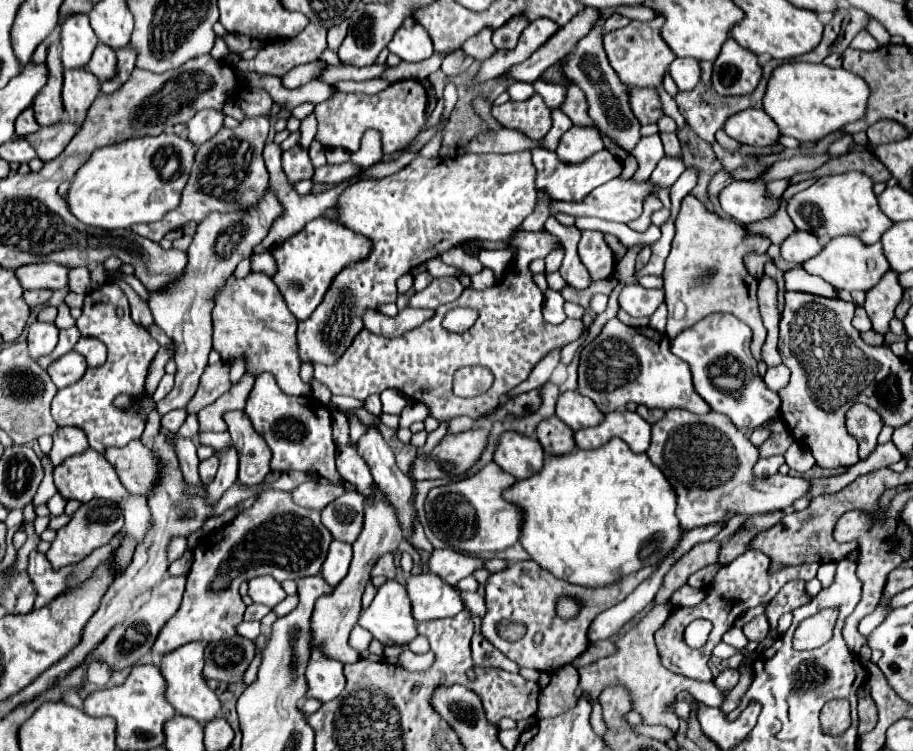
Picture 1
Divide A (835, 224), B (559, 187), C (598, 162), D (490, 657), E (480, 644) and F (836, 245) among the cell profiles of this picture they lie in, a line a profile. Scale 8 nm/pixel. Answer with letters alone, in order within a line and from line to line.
A
B C
D E
F

